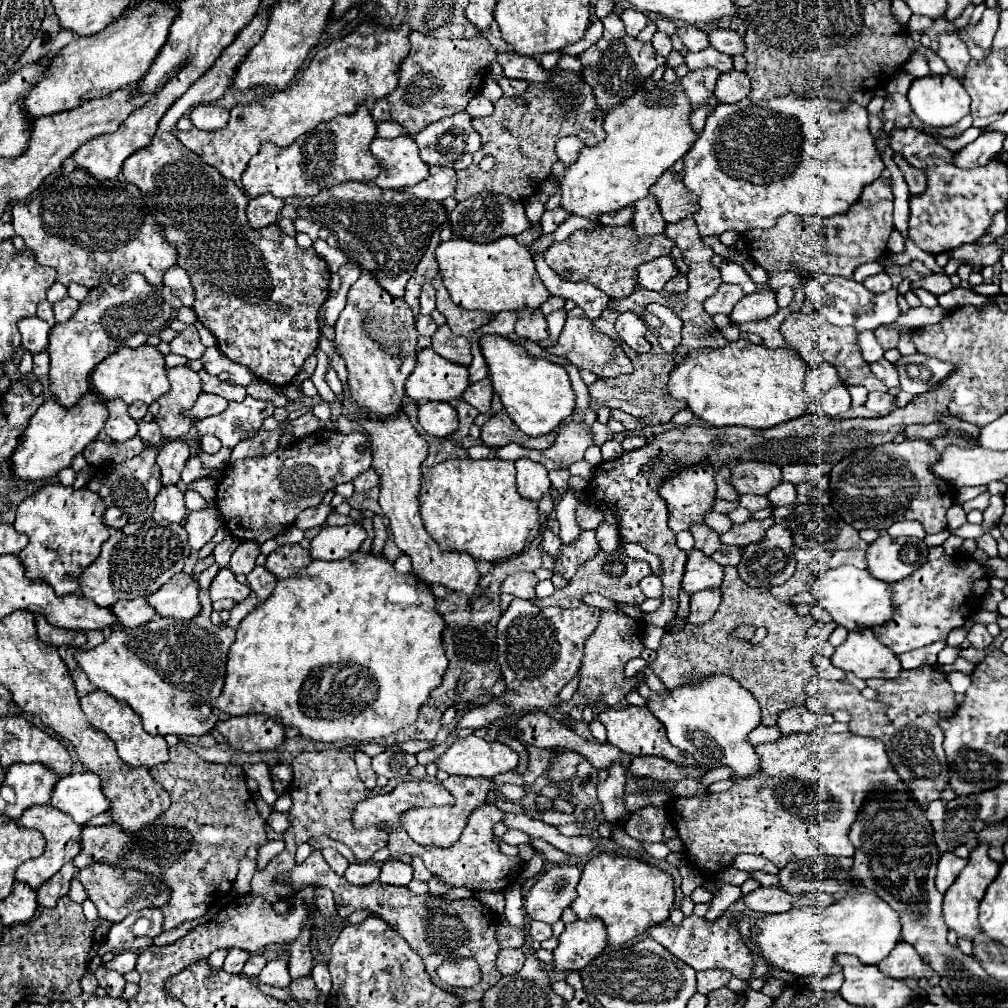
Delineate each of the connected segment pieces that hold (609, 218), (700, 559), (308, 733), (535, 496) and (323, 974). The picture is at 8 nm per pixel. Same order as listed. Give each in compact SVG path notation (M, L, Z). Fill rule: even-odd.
M626 206L622 210L618 210L616 214L600 214L600 222L604 226L626 226L632 222L632 214L634 214L634 206Z
M690 550L688 552L688 560L686 560L686 568L684 568L684 580L682 580L682 588L688 594L694 594L698 590L706 590L706 588L720 588L722 586L722 566L716 564L710 556L706 556L702 550Z
M354 552L350 558L336 560L336 562L312 560L304 570L318 570L318 574L290 576L286 580L280 580L276 584L272 596L266 602L262 602L260 606L256 606L252 612L248 612L248 616L240 622L240 626L236 630L236 640L230 646L230 654L228 654L228 666L226 666L228 672L226 672L224 690L222 690L222 696L216 698L216 702L212 702L214 708L228 712L232 716L228 720L218 722L216 730L222 732L226 736L228 744L236 750L244 750L244 752L272 750L282 744L284 726L296 726L302 736L318 740L318 742L338 742L344 738L352 738L352 740L382 738L382 736L388 736L388 734L412 724L416 720L416 712L418 712L420 704L428 698L428 694L434 688L438 688L442 684L442 676L448 668L448 658L444 654L444 644L442 644L444 618L436 610L436 596L432 594L432 588L428 584L424 584L422 580L418 580L412 574L396 572L392 562L388 562L384 556L376 556L372 552Z
M528 458L516 460L516 470L518 470L518 476L516 476L518 478L518 492L524 498L538 502L550 488L548 470Z
M318 964L314 970L312 970L312 980L316 982L316 988L322 992L322 994L330 994L330 972L326 968L326 964Z

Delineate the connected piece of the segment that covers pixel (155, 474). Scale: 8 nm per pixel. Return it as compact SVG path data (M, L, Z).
M146 446L136 458L124 462L124 464L106 464L104 472L98 472L96 478L88 484L88 488L106 502L106 514L104 514L104 524L110 526L110 530L118 530L124 524L138 524L146 522L152 516L152 506L154 498L162 488L160 482L160 468L156 464L156 454L158 448Z

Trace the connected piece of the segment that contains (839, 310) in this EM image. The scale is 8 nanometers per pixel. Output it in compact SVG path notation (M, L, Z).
M778 272L778 274L770 274L770 288L778 290L782 286L790 286L794 288L804 288L804 298L810 300L814 304L814 310L828 320L834 326L852 326L858 332L864 330L876 330L882 324L890 324L900 316L900 308L898 308L898 290L892 288L884 294L872 294L868 292L862 284L854 282L854 280L846 280L840 276L828 276L828 274L818 274L818 276L798 276L794 272Z

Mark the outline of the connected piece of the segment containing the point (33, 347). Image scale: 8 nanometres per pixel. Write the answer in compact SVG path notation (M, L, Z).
M24 318L18 322L18 328L22 332L22 348L36 354L46 350L48 346L48 332L50 326L46 322L40 322L40 318Z

